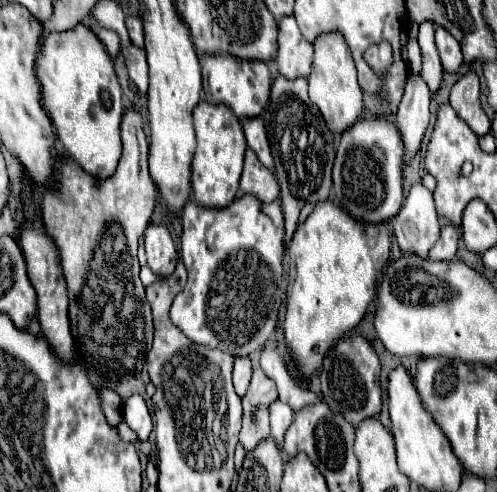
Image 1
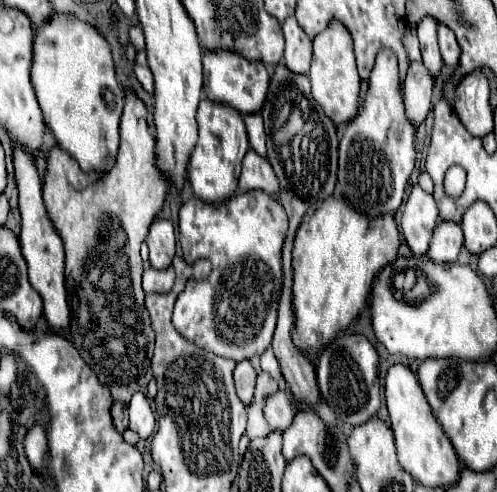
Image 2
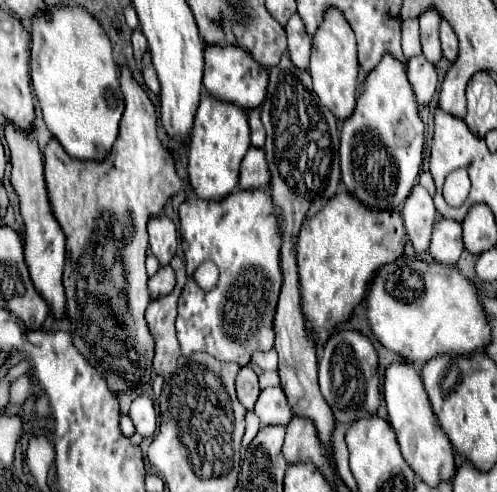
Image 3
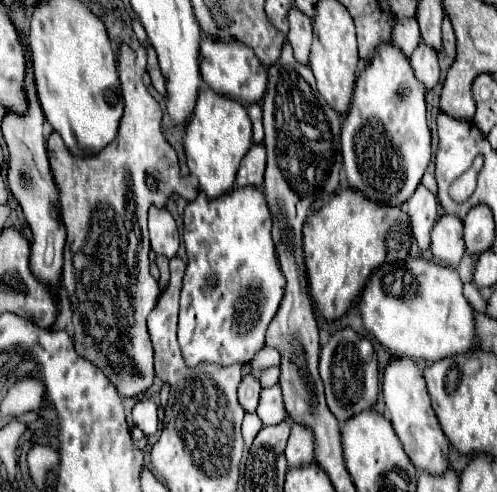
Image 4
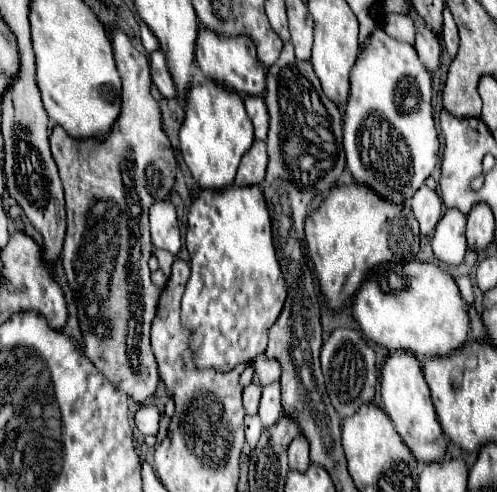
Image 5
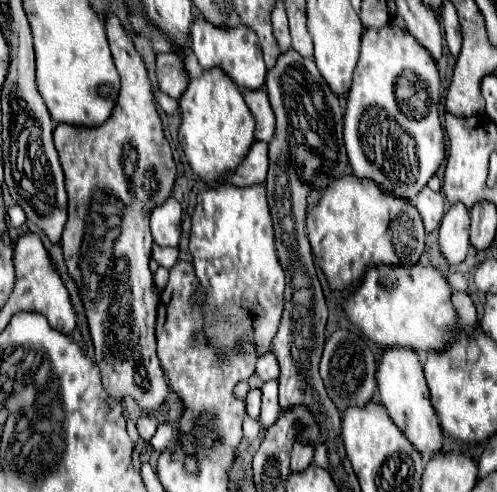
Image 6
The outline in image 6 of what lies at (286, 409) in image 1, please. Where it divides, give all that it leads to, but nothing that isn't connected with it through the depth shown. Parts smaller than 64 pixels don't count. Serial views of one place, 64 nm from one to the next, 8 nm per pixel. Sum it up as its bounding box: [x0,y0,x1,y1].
[260,380,282,428]

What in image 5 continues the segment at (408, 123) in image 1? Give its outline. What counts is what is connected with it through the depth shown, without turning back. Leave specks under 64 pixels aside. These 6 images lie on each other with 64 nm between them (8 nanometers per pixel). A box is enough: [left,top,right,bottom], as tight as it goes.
[410,8,440,74]

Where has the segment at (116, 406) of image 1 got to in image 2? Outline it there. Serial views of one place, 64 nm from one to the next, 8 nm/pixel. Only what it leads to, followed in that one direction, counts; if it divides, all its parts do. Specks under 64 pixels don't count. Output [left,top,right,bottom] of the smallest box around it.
[110,400,128,432]

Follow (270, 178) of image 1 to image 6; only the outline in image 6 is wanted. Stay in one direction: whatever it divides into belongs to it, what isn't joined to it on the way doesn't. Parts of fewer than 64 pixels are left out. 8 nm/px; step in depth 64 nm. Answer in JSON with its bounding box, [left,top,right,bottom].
[226,142,268,186]

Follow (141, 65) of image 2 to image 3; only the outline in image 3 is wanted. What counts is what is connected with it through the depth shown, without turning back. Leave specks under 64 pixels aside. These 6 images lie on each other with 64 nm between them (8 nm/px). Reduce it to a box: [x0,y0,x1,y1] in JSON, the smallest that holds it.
[142,54,160,94]

